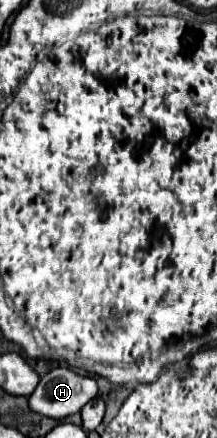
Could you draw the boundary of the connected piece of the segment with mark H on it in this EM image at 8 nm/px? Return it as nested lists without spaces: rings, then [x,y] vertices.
[[[57,366],[41,378],[39,386],[29,396],[29,406],[33,406],[37,414],[63,420],[79,412],[97,396],[97,392],[99,388],[95,378],[81,376],[65,366]]]

